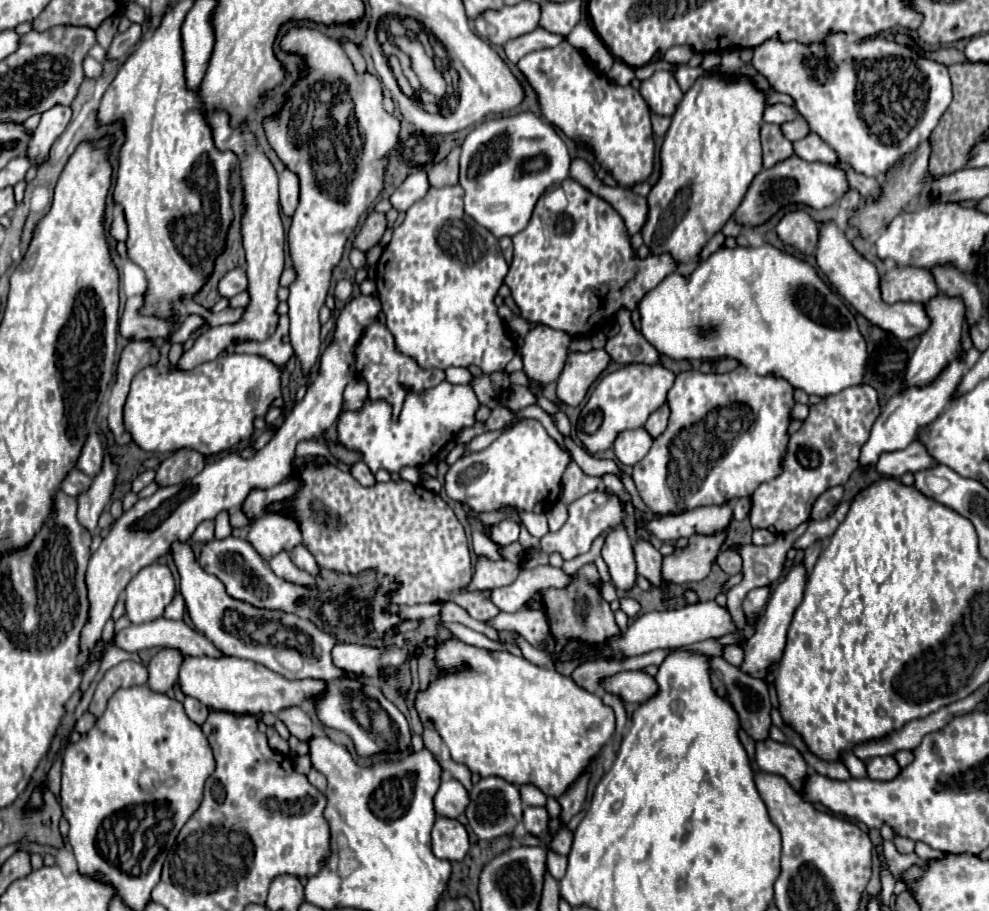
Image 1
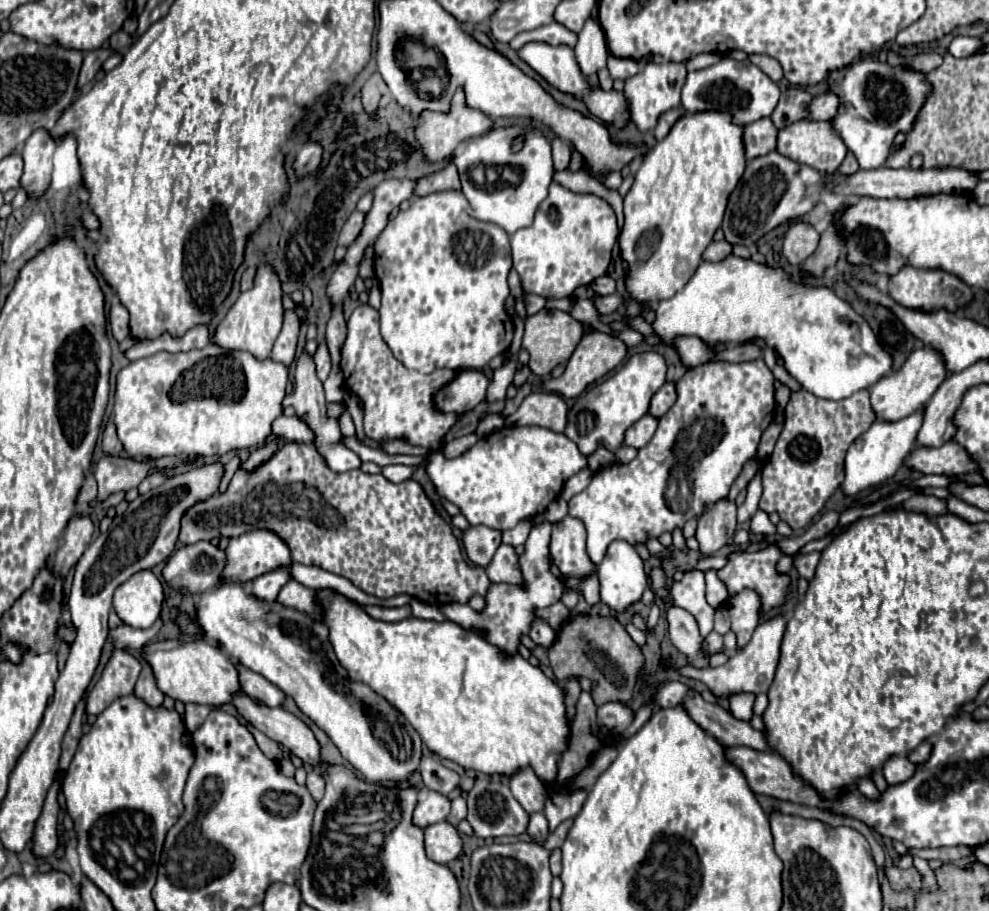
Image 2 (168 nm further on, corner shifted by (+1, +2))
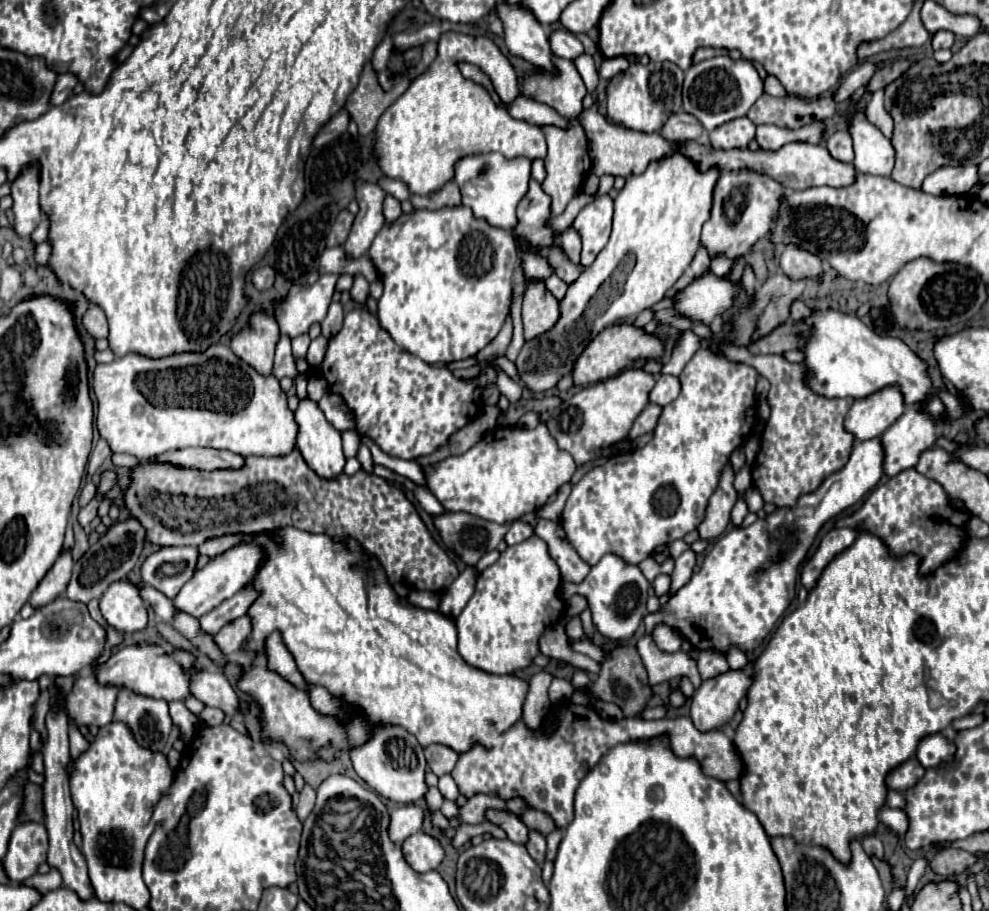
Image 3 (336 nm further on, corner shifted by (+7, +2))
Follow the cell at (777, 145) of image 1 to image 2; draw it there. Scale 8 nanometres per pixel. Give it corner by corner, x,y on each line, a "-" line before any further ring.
761,118
759,122
747,124
743,132
747,160
753,160
777,150
777,134
779,130
775,128
771,118

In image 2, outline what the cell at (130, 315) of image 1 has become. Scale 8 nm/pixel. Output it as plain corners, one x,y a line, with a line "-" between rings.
113,302
111,304
111,330
117,342
123,342
129,334
131,334
131,326
129,326
129,312
121,302

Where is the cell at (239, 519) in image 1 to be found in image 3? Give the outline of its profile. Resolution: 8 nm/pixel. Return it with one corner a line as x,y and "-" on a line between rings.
293,450
285,458
249,456
245,458
245,466
241,470
213,470
213,472
183,468
169,462
141,460
131,468
131,484
125,490
123,504
129,510
129,516
135,518
145,528
147,542
157,546
199,546
207,538
215,538
223,534
235,534
235,532
255,534
263,530
295,526
299,530
329,534
335,538
343,538
343,536
355,538
365,548
367,554
375,556
381,562
391,584
401,580
403,584
409,586
415,580
413,588
433,590
435,594
441,594
441,590
445,590
459,574
457,566
431,538
417,510
399,488
389,486
383,478
375,474
367,474
365,470
359,470
353,476
339,474
333,480
323,480
307,466
299,450

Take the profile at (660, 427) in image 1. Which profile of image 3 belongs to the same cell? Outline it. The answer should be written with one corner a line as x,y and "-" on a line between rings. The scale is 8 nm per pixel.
663,374
659,376
655,388
651,390
651,402
653,404
659,404
659,406
667,406
669,402
673,402
677,396
679,396
679,390
681,390
681,384
679,384
679,378
677,376
669,376
669,374

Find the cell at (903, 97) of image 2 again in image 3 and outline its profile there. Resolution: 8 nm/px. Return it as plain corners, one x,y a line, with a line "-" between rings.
857,112
849,132
853,136
853,148
855,148
855,160
853,166
859,172
885,176
893,172
895,166
895,148
891,146
891,140
887,140
879,128
867,122
865,114

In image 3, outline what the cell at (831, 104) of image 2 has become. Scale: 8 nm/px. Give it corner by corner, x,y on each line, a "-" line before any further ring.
863,62
863,64
859,64
855,70
851,70
851,72
841,80
839,88
835,90
835,100
837,100
837,102
847,100
857,88
865,86
865,84
871,80
871,76
877,72
877,68
879,68
879,66
877,66
875,62

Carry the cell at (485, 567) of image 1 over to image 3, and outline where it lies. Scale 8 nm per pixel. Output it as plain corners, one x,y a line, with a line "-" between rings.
445,512
433,516
433,524
447,548
451,548
467,566
475,566
483,554
497,548
509,530
467,512

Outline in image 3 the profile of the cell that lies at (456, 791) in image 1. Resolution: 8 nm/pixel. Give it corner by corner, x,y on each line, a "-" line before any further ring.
415,804
399,806
389,812
389,840
395,844
401,844
407,836
417,834
423,826
423,810

